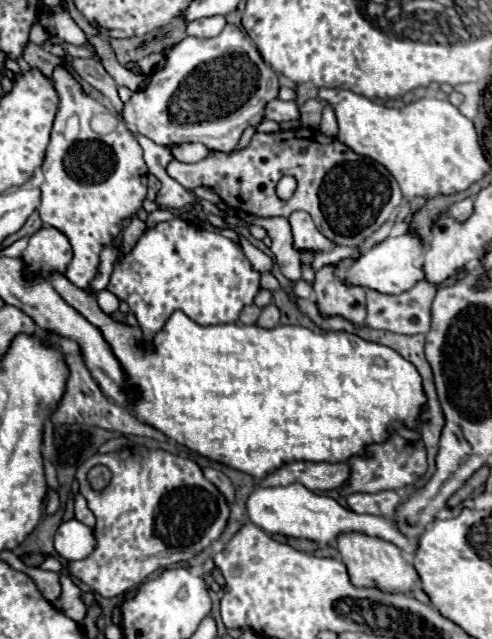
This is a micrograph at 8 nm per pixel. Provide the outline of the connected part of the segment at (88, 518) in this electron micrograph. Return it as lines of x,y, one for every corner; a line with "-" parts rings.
76,496
76,520
84,522
88,528
94,526
94,514
86,508
86,500
82,500
82,496

